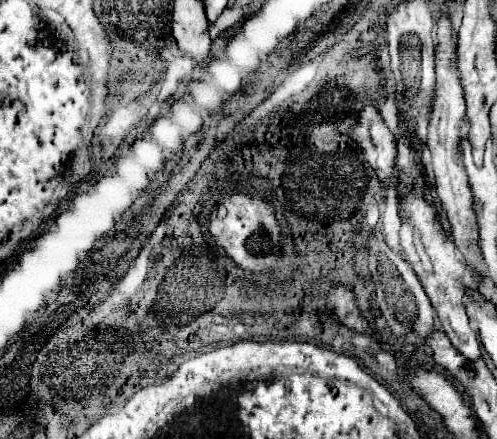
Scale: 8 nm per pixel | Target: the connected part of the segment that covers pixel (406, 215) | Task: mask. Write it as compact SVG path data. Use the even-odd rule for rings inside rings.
M409 132L409 134L403 134L401 138L397 136L397 160L395 160L395 168L397 168L397 176L399 176L399 186L397 186L397 206L399 206L399 218L401 218L401 246L405 250L405 254L409 256L411 264L413 264L413 270L417 272L417 276L421 278L423 286L425 286L425 292L435 308L435 314L437 314L437 322L439 326L445 330L445 334L449 336L451 344L465 356L469 358L469 362L475 362L479 358L479 342L477 342L477 334L471 330L469 326L469 320L467 320L467 312L465 312L465 264L461 262L459 258L459 252L451 240L451 234L445 232L443 224L439 222L439 206L435 202L427 202L425 200L425 188L427 188L427 180L429 178L429 168L423 164L423 162L415 162L415 152L419 154L419 160L421 160L421 154L423 154L423 148L411 148L411 144L415 146L423 146L423 140L417 132Z

